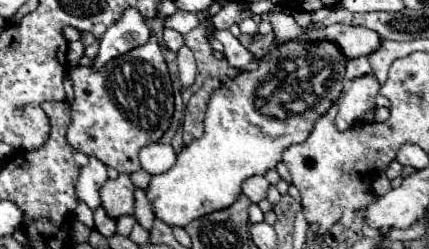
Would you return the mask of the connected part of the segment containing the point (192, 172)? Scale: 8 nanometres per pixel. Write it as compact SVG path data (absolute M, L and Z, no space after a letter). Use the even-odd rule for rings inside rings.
M295 40L281 44L273 52L263 56L257 70L241 72L235 78L225 80L223 88L217 90L209 100L203 136L199 140L193 140L187 148L179 152L177 162L171 170L151 176L145 194L153 206L155 218L163 220L167 226L187 226L195 218L231 206L239 198L241 182L245 178L265 174L269 168L275 168L275 164L281 162L281 154L287 146L291 146L293 142L303 142L309 136L313 124L329 110L331 102L337 100L343 90L345 62L347 60L341 50L331 42L311 44ZM283 88L287 88L293 98L285 104L285 116Z

